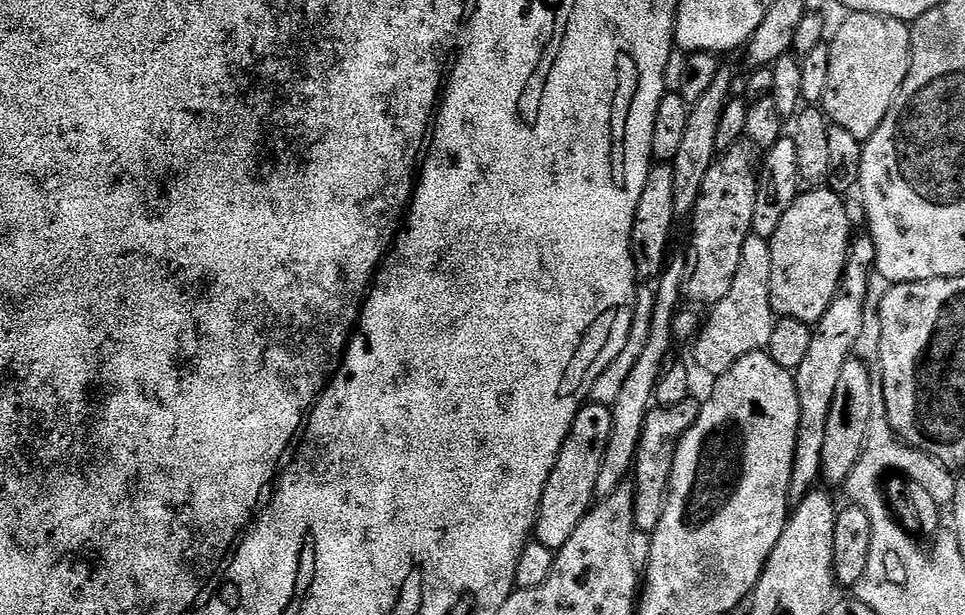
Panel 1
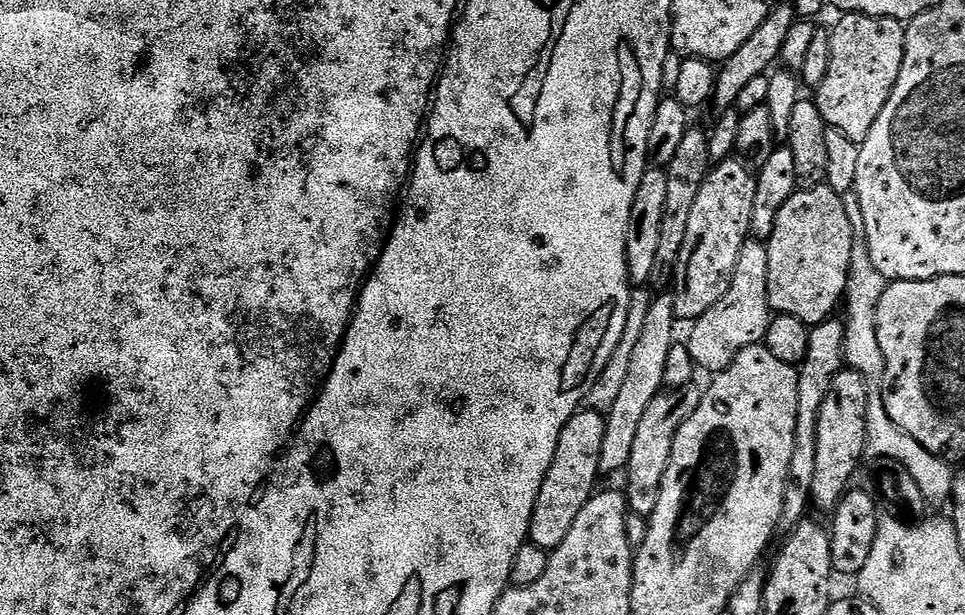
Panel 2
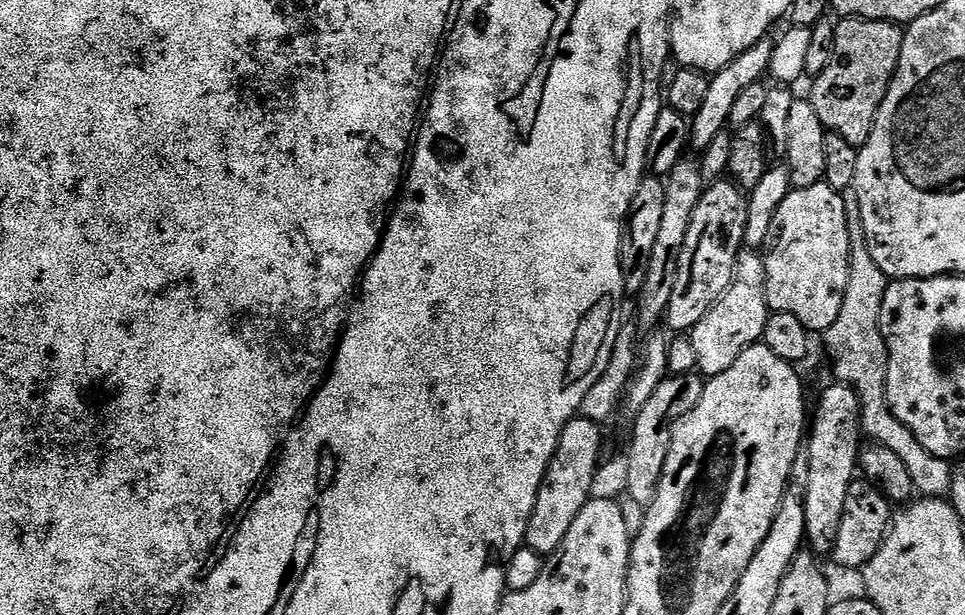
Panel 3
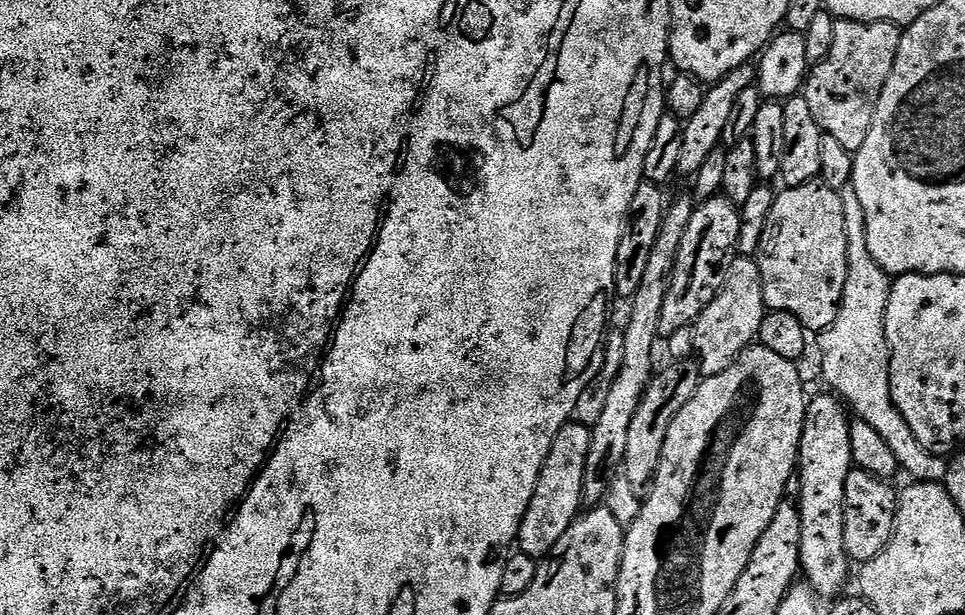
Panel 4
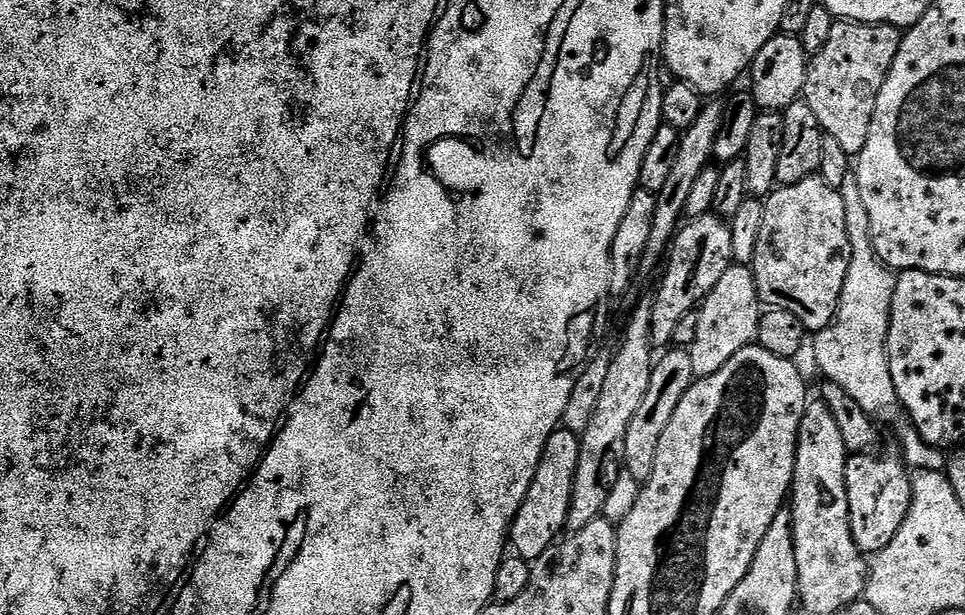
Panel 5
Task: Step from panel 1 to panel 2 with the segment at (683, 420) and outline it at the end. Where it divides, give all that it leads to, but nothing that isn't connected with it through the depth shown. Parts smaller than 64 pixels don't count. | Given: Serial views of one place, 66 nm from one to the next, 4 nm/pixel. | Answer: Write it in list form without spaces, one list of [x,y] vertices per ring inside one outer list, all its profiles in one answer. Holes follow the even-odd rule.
[[[691,383],[684,388],[661,391],[660,395],[654,398],[654,402],[650,402],[650,407],[646,409],[646,415],[642,417],[642,423],[638,426],[638,435],[634,442],[633,453],[630,454],[630,462],[626,469],[628,507],[634,514],[649,517],[654,514],[654,506],[658,506],[658,494],[662,490],[662,478],[666,474],[666,466],[670,466],[670,454],[674,450],[674,438],[678,434],[682,422],[686,422],[686,418],[690,418],[690,414],[694,414],[694,410],[698,410],[700,405],[702,392],[699,387],[697,389],[696,387],[695,383]]]

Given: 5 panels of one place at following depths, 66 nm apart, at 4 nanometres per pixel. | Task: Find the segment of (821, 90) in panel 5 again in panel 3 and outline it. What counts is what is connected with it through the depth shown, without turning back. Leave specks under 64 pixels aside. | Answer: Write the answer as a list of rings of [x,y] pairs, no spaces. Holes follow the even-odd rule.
[[[841,19],[836,24],[832,60],[826,66],[826,70],[822,70],[822,74],[811,81],[810,99],[818,118],[822,118],[822,126],[827,131],[838,134],[838,138],[846,138],[846,142],[850,142],[850,146],[854,146],[857,150],[870,138],[870,130],[886,98],[886,90],[896,73],[903,41],[904,33],[901,25],[894,24],[891,20]]]

